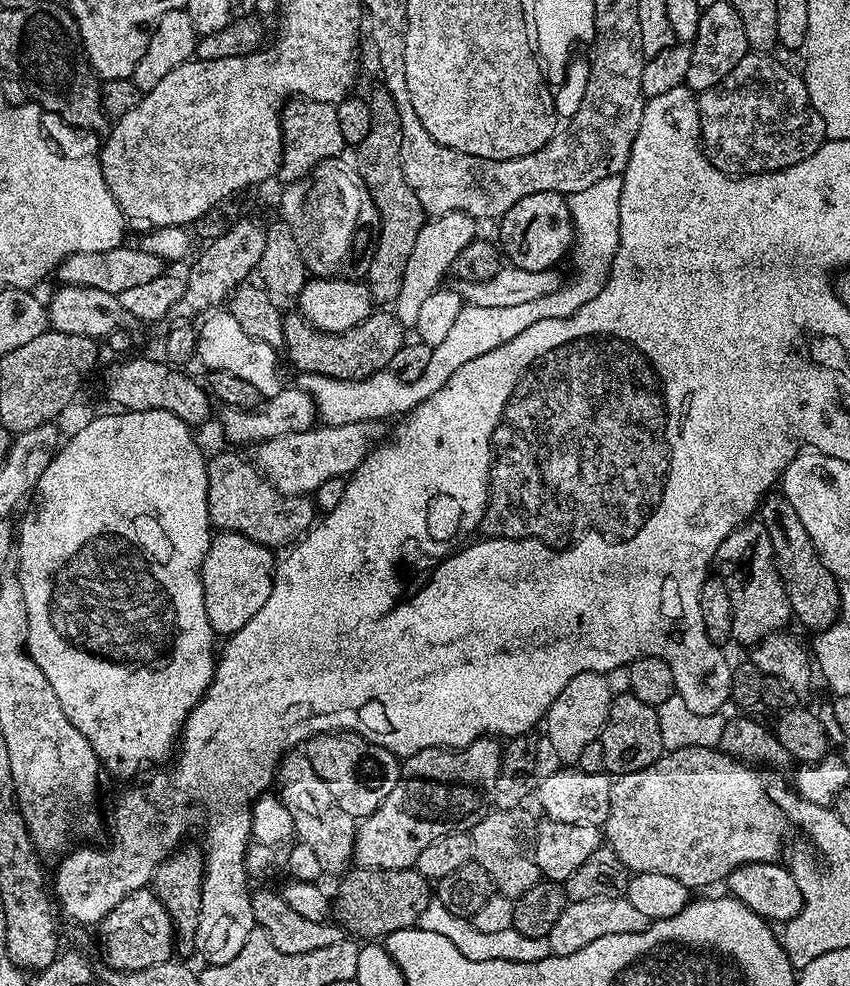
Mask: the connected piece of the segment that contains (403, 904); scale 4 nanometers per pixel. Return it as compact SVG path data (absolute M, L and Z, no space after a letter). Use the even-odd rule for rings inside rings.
M415 867L399 868L398 870L382 870L381 868L358 868L343 873L340 885L334 892L334 916L340 928L353 937L361 938L368 942L376 942L381 938L394 934L394 930L406 930L419 925L422 910L426 910L429 900L433 899L434 892L428 881Z

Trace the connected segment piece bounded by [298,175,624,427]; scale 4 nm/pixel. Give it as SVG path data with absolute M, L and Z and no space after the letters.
M623 175L607 176L602 178L602 182L594 182L594 186L586 186L586 190L578 190L567 197L572 225L576 231L576 238L570 249L572 281L569 284L567 281L558 290L554 290L554 294L534 298L534 302L526 302L522 306L460 312L445 340L432 345L432 364L426 366L418 382L407 384L394 378L394 374L387 370L370 374L361 380L339 380L313 372L303 373L299 377L298 386L312 395L314 412L319 423L336 427L364 421L384 422L387 416L403 417L426 398L430 398L430 394L438 394L438 390L446 386L458 366L466 366L466 362L510 342L510 338L518 338L518 334L522 334L522 330L526 330L528 326L534 326L534 322L567 318L582 306L586 306L590 298L598 298L602 286L606 286L612 269L612 259L620 245L618 206L622 202L623 181Z

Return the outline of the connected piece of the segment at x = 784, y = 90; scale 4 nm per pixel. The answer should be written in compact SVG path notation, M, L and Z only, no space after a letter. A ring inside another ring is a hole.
M749 54L742 58L742 62L738 62L738 66L734 66L734 70L730 70L730 74L726 74L726 78L722 78L720 87L711 88L705 92L699 93L698 103L700 105L700 139L704 153L708 156L709 162L718 170L722 170L727 176L753 176L754 174L762 174L763 172L777 172L783 168L794 166L798 162L802 162L806 158L810 158L814 154L814 150L818 150L824 145L824 123L818 114L818 110L814 110L814 106L810 102L810 94L808 88L804 84L803 75L791 72L784 64L779 64L772 54Z

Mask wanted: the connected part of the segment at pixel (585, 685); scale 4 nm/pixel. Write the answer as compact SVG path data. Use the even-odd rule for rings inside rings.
M583 672L566 682L566 690L562 690L558 698L554 698L546 717L546 738L553 744L561 765L575 765L583 748L590 746L590 742L599 740L600 732L610 714L612 697L611 690L606 686L606 678L598 672Z

